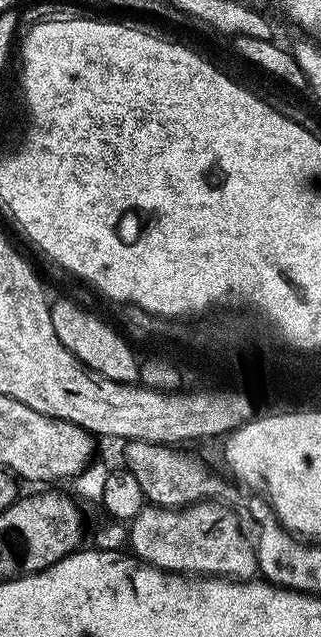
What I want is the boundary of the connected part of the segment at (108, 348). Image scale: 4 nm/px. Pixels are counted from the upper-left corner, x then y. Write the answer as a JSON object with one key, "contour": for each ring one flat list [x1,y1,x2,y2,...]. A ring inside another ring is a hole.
{"contour":[[59,298,50,303,53,332,57,332,57,340,81,360,93,372,105,376,109,380,134,383,139,377,140,359,135,358,131,346,111,326,106,326,95,314,90,314,83,306,70,302,67,298]]}

